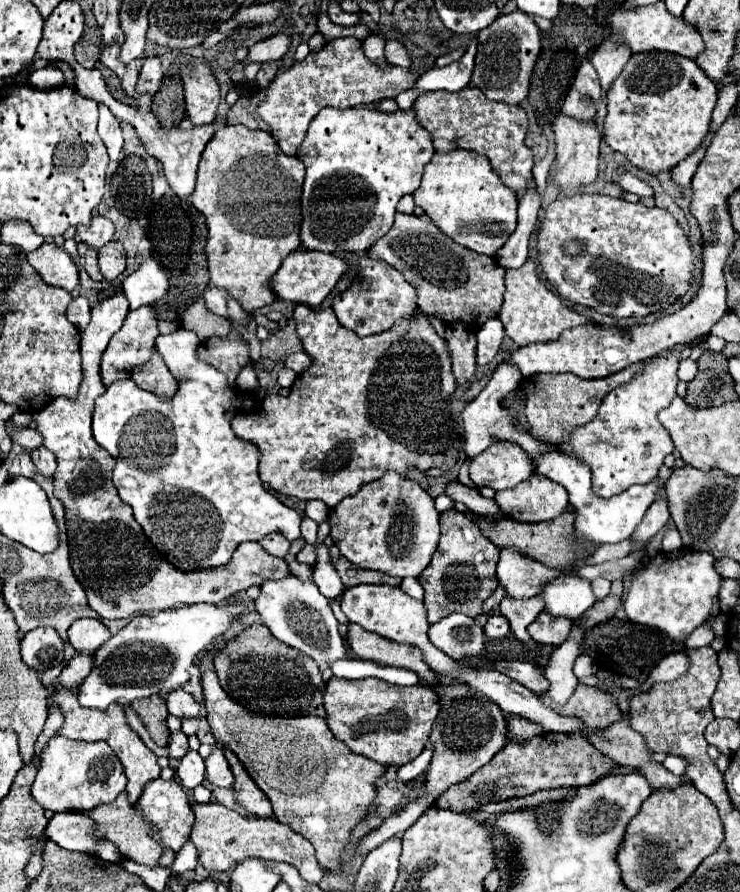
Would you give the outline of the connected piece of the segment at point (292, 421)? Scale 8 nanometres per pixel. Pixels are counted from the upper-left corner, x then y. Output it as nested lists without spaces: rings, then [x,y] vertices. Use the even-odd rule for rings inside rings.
[[[297,306],[293,318],[303,350],[311,356],[311,366],[297,376],[289,396],[269,394],[255,414],[241,412],[231,422],[239,438],[259,446],[263,454],[259,460],[259,476],[263,484],[271,486],[275,492],[301,500],[323,500],[333,508],[343,498],[353,496],[363,484],[379,480],[385,472],[407,472],[409,468],[423,472],[441,468],[449,472],[455,466],[461,450],[461,430],[453,428],[447,410],[447,400],[455,390],[447,346],[443,346],[443,350],[439,350],[439,346],[435,346],[435,350],[423,346],[423,342],[415,338],[415,318],[397,324],[407,326],[399,338],[395,338],[395,326],[383,334],[361,338],[339,326],[331,310],[315,312],[309,306]]]

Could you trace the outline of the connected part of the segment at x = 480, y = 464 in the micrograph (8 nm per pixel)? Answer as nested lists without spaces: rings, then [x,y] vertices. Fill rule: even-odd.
[[[493,442],[487,450],[477,454],[475,458],[471,458],[469,478],[475,482],[477,488],[487,486],[493,490],[505,490],[505,488],[513,488],[519,482],[527,480],[535,472],[533,464],[535,462],[531,462],[531,456],[521,446],[515,446],[513,442]]]

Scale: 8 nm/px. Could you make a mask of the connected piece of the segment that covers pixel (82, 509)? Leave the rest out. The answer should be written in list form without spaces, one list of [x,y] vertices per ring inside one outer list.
[[[115,294],[115,296],[111,296],[111,298],[107,298],[107,300],[103,300],[103,302],[99,302],[99,304],[95,304],[93,308],[91,308],[91,322],[87,324],[87,328],[81,332],[81,356],[83,356],[83,382],[81,382],[81,386],[79,386],[79,396],[77,396],[77,400],[67,400],[67,398],[55,398],[55,400],[51,400],[39,414],[35,414],[33,416],[33,420],[37,422],[37,430],[39,430],[39,434],[43,436],[43,444],[45,444],[45,448],[49,448],[55,456],[57,456],[57,472],[55,472],[55,476],[53,476],[53,486],[55,486],[55,498],[59,498],[61,502],[63,502],[63,506],[65,506],[65,518],[67,518],[67,538],[69,538],[69,550],[71,550],[71,568],[73,568],[73,574],[75,574],[75,578],[79,578],[79,584],[83,586],[83,590],[85,590],[85,594],[87,594],[87,602],[89,602],[89,606],[91,606],[91,610],[95,610],[101,618],[109,618],[109,620],[113,620],[113,618],[129,618],[129,616],[133,616],[133,614],[139,614],[139,612],[153,612],[153,610],[167,610],[167,608],[175,608],[175,606],[181,606],[181,604],[199,604],[199,602],[207,602],[207,604],[219,604],[219,602],[223,602],[225,598],[229,598],[229,596],[233,596],[235,592],[239,592],[239,590],[247,590],[249,586],[253,586],[253,584],[257,584],[257,586],[261,586],[263,582],[267,582],[267,578],[271,578],[271,580],[279,580],[279,578],[287,578],[287,574],[291,574],[291,570],[289,570],[289,564],[283,560],[283,558],[275,558],[275,556],[271,556],[271,554],[267,554],[267,550],[263,550],[261,546],[259,546],[259,542],[243,542],[243,544],[239,544],[237,546],[237,550],[235,550],[235,554],[233,554],[233,558],[231,558],[231,562],[225,566],[225,568],[217,568],[217,570],[195,570],[195,572],[181,572],[181,570],[175,570],[169,562],[165,562],[163,560],[163,556],[153,548],[153,544],[147,540],[147,536],[143,534],[143,530],[141,530],[141,526],[135,522],[135,518],[133,518],[133,512],[131,512],[131,508],[119,498],[119,494],[117,494],[117,490],[115,490],[115,486],[113,486],[113,482],[111,482],[111,470],[113,470],[113,466],[115,466],[115,460],[101,448],[101,446],[97,446],[97,442],[93,440],[93,432],[91,432],[91,416],[93,416],[93,406],[95,406],[95,398],[97,396],[101,396],[103,392],[105,392],[105,388],[103,388],[103,380],[101,380],[101,374],[99,374],[99,362],[101,362],[101,356],[103,356],[103,350],[107,348],[107,344],[109,344],[109,340],[111,340],[111,336],[121,328],[121,324],[125,322],[125,316],[127,316],[127,312],[129,312],[129,302],[127,302],[127,298],[123,296],[123,294]]]

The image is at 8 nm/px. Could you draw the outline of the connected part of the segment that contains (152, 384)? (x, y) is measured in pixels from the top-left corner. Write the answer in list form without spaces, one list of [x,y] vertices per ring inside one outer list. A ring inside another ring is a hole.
[[[153,348],[151,358],[143,364],[137,366],[135,372],[131,372],[131,378],[149,392],[161,394],[161,396],[173,396],[177,390],[177,380],[173,378],[173,374],[167,370],[161,354],[157,352],[157,348]]]

